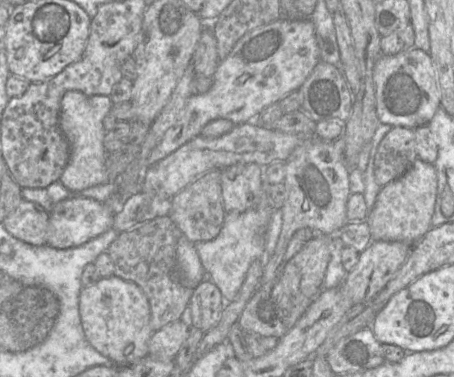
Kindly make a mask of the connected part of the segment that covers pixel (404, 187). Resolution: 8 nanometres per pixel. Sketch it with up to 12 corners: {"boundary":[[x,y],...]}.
{"boundary":[[417,158],[382,187],[372,241],[414,246],[432,227],[433,164]]}

